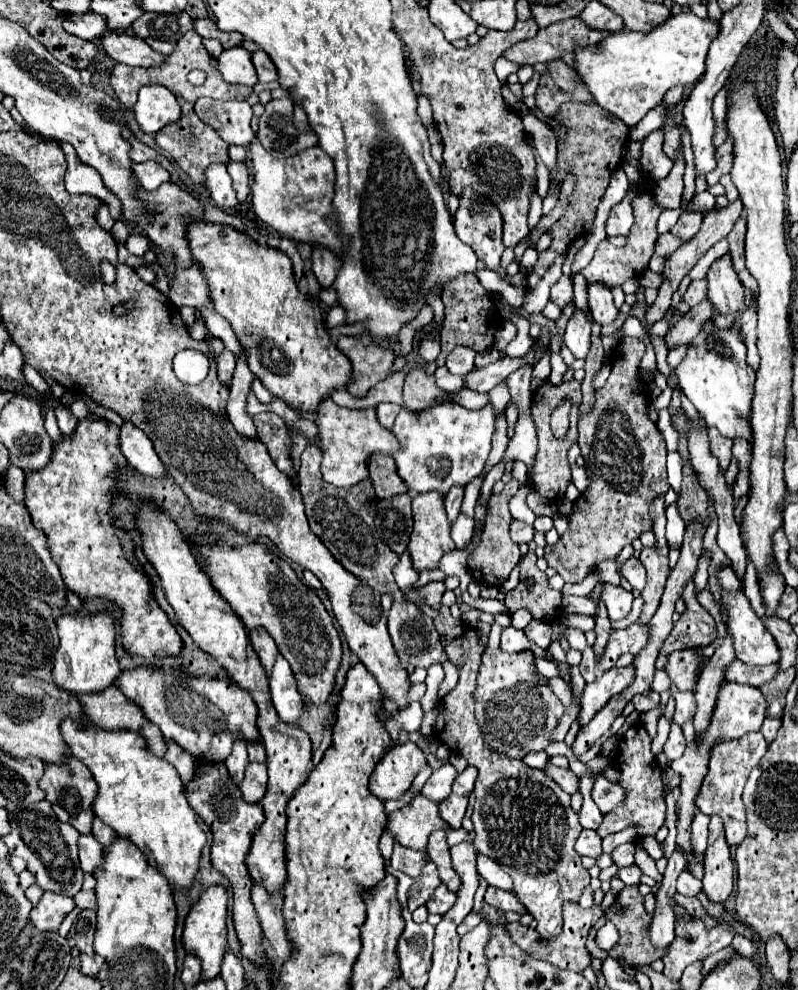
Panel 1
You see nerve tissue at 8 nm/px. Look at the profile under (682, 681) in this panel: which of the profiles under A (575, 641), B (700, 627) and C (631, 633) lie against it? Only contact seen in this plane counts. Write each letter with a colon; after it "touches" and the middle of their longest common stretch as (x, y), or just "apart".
A: apart
B: touches (682, 649)
C: apart

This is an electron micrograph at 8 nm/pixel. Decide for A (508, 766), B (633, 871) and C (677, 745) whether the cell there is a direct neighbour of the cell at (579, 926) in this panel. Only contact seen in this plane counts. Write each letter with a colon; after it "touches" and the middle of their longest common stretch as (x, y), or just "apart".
A: touches (562, 923)
B: apart
C: apart

